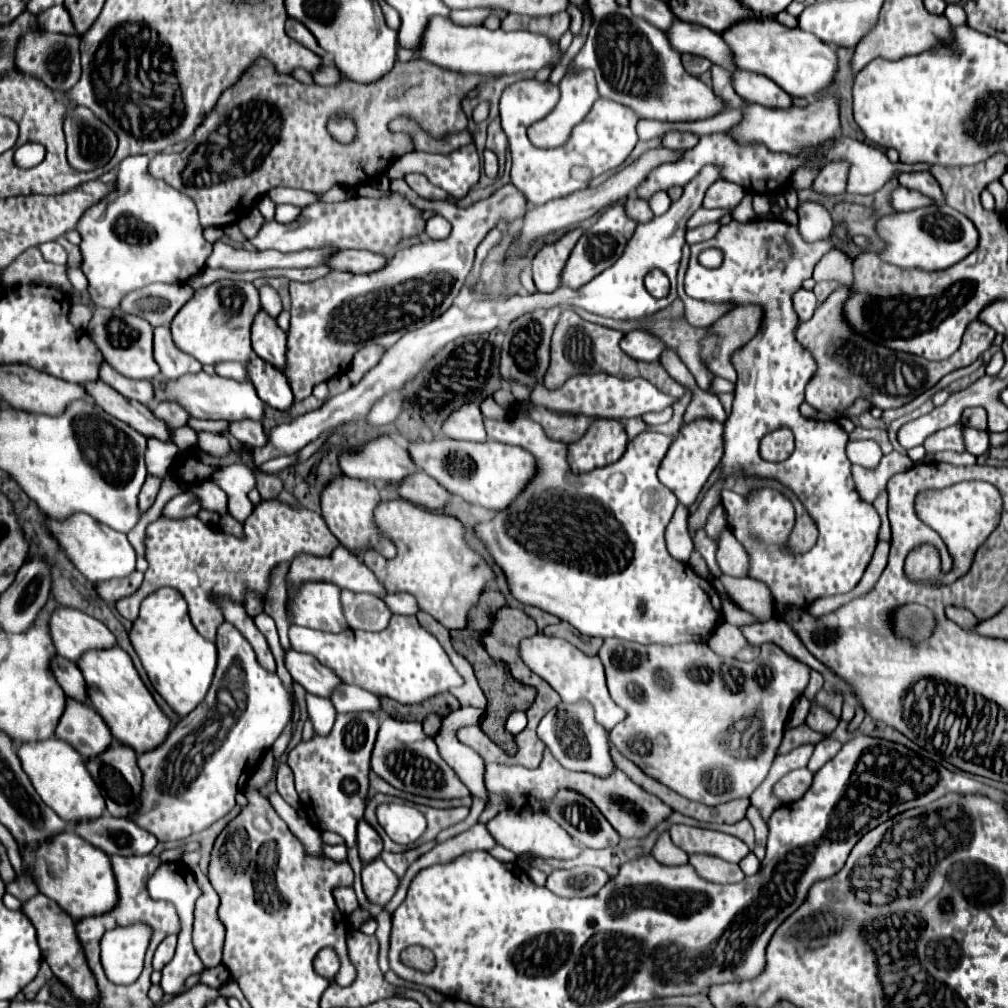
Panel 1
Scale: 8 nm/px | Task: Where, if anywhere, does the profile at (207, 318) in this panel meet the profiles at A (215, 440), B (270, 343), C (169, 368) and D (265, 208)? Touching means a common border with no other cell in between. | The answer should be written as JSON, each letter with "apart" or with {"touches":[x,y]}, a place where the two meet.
{"A":"apart","B":{"touches":[250,333]},"C":{"touches":[181,349]},"D":"apart"}

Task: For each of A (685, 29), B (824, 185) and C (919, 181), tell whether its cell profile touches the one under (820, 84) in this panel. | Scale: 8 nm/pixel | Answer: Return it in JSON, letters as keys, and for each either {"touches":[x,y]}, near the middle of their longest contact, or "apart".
{"A":{"touches":[729,50]},"B":"apart","C":"apart"}

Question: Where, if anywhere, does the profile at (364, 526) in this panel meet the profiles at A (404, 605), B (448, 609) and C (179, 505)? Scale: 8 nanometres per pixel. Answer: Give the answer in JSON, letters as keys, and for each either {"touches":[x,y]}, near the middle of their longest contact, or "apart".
{"A":"apart","B":{"touches":[382,535]},"C":"apart"}

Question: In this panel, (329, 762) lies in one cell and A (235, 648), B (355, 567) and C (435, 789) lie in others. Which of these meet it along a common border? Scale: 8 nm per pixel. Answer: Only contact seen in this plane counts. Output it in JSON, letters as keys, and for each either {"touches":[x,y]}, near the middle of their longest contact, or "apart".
{"A":"apart","B":"apart","C":{"touches":[374,742]}}

